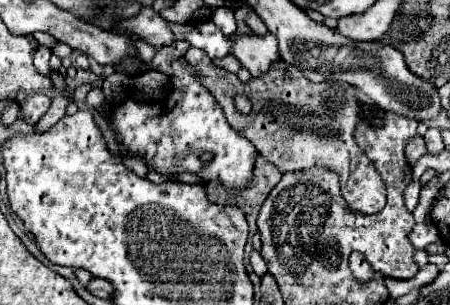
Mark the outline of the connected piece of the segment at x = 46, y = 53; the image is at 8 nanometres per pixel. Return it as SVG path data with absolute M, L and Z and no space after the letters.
M39 47L35 51L35 67L39 73L45 73L49 75L51 67L49 67L49 57L51 57L51 49L49 47Z

